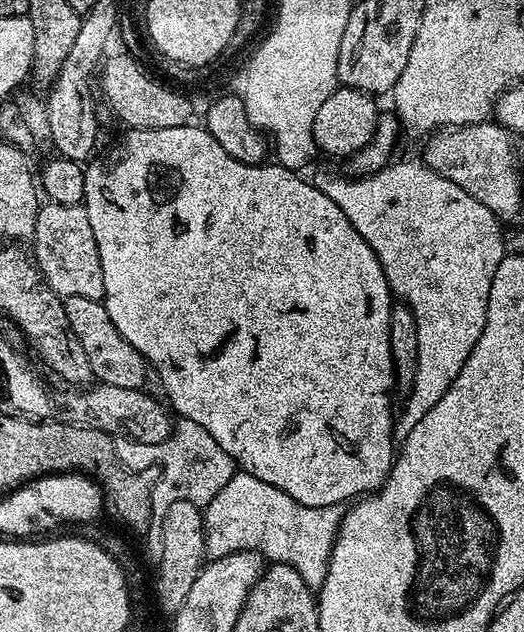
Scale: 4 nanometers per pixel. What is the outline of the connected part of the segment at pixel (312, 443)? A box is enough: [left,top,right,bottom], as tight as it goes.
[84,123,396,508]

